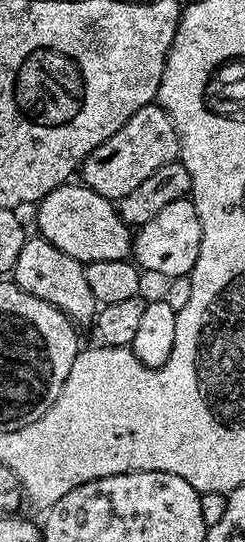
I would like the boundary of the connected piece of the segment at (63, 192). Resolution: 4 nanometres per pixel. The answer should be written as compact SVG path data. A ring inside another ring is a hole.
M80 182L60 184L58 188L51 190L51 194L44 196L36 205L35 211L37 211L37 228L41 231L38 232L40 239L51 242L59 250L63 250L63 254L71 254L71 258L81 261L82 264L130 259L134 237L130 225L123 222L114 201L95 194L95 190L85 187L84 184Z

